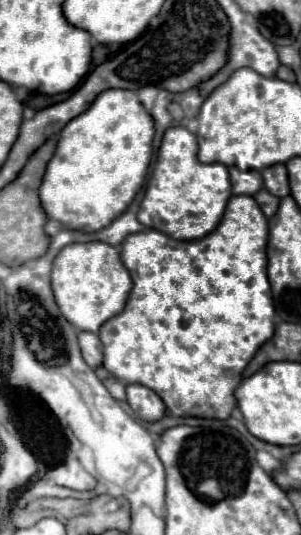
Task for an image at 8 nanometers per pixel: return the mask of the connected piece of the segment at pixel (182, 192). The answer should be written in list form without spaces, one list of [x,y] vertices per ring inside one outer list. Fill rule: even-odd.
[[[183,126],[165,130],[157,162],[147,182],[145,198],[137,214],[139,222],[147,228],[169,234],[177,240],[197,240],[217,228],[225,204],[231,198],[231,182],[227,166],[201,164],[197,160],[197,138]]]

